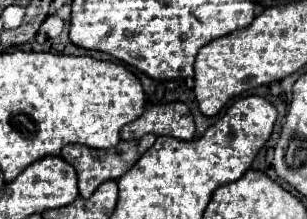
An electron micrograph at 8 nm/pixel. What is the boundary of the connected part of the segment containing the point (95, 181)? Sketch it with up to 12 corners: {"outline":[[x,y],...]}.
{"outline":[[156,137],[120,141],[112,149],[66,145],[62,159],[78,173],[88,199],[118,181]]}

